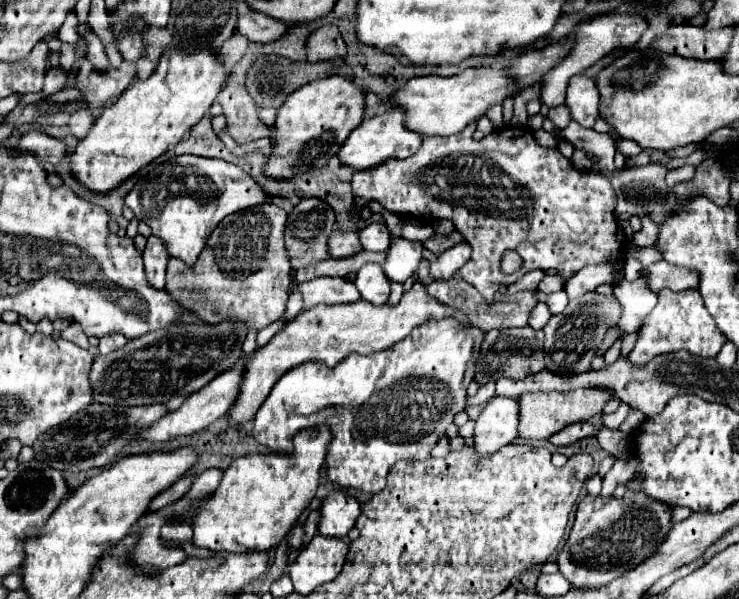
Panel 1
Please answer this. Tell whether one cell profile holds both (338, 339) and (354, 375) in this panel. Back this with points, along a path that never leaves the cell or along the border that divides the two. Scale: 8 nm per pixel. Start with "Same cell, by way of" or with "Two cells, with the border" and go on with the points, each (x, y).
Two cells, with the border (273, 388), (276, 382), (288, 370), (304, 364), (304, 362), (323, 362), (328, 368), (335, 368), (346, 356), (352, 353)

